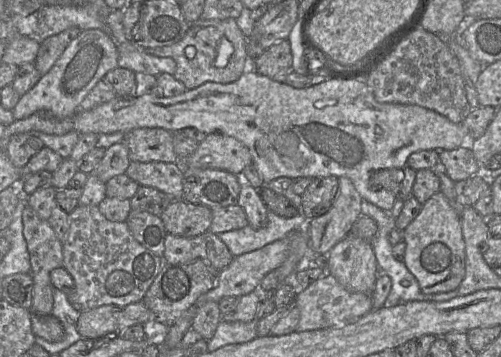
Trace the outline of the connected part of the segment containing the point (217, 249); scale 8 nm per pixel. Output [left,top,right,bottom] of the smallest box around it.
[163,231,234,270]

